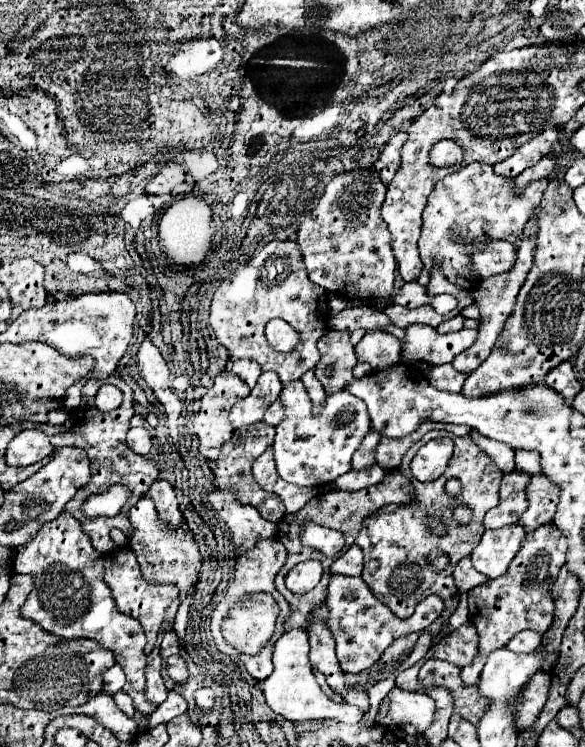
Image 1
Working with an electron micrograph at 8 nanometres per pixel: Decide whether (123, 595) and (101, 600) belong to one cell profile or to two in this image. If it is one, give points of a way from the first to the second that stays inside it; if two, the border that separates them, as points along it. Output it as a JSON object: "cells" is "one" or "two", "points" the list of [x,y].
{"cells":"two","points":[[106,555],[104,581],[110,588],[117,608],[122,613],[132,616],[142,625],[147,639],[144,653],[148,656]]}

